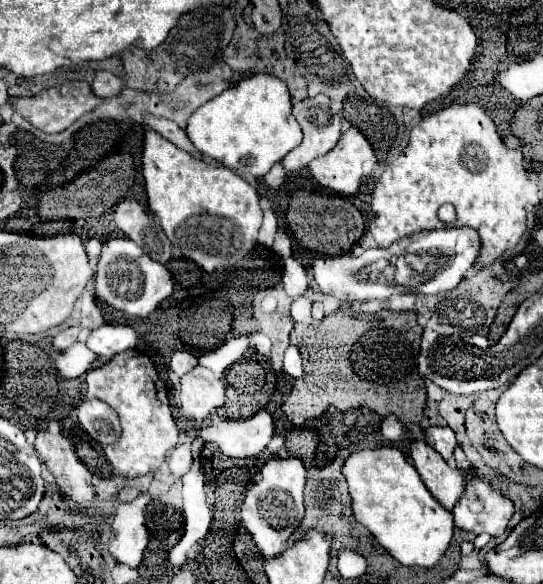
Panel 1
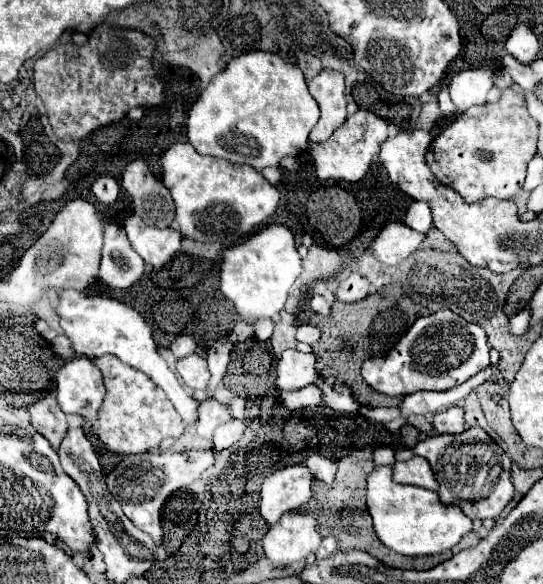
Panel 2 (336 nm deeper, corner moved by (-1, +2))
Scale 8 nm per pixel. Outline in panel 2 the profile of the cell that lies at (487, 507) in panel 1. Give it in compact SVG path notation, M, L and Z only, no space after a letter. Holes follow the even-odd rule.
M480 427L466 429L460 435L434 435L420 441L414 447L414 453L430 461L440 483L438 495L442 503L460 507L470 519L498 519L514 497L514 485L510 483L510 459Z

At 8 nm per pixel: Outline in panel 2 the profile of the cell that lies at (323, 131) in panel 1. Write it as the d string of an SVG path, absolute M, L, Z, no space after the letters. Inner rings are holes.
M322 71L308 83L308 89L320 107L320 121L312 129L308 141L322 143L346 121L344 75L338 71Z

